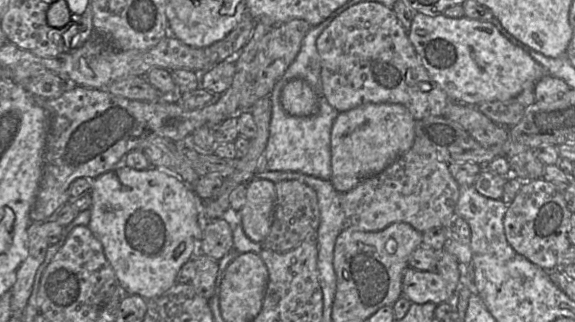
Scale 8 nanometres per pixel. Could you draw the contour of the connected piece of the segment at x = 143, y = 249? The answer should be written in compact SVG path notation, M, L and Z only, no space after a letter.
M116 167L91 180L90 193L92 204L88 227L101 242L120 290L126 295L139 295L146 300L170 290L176 284L181 267L198 252L204 231L201 199L183 181L156 167L146 170Z

